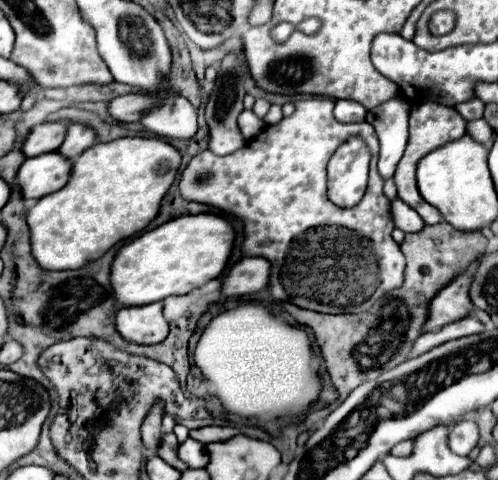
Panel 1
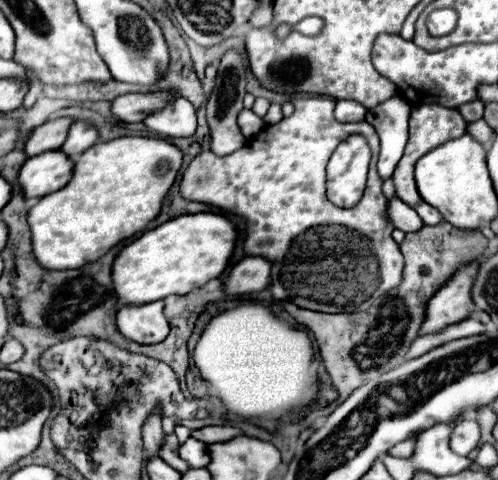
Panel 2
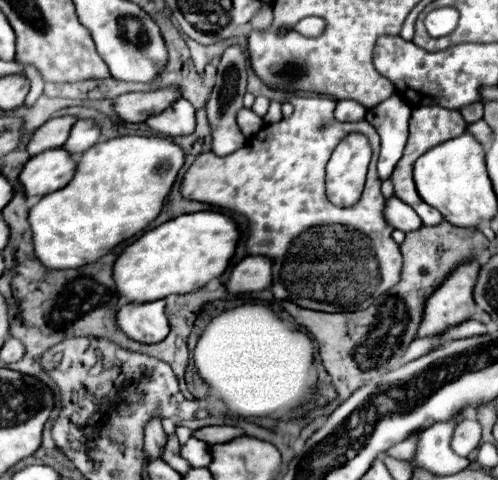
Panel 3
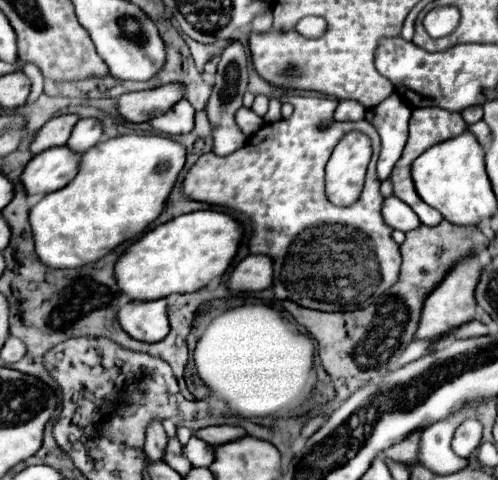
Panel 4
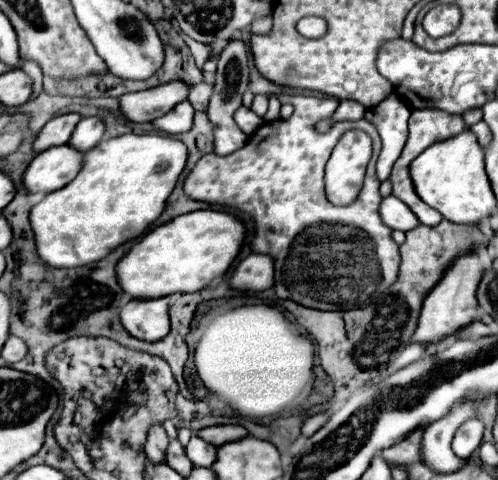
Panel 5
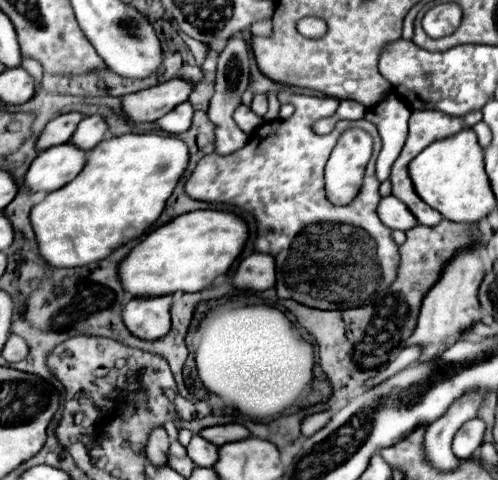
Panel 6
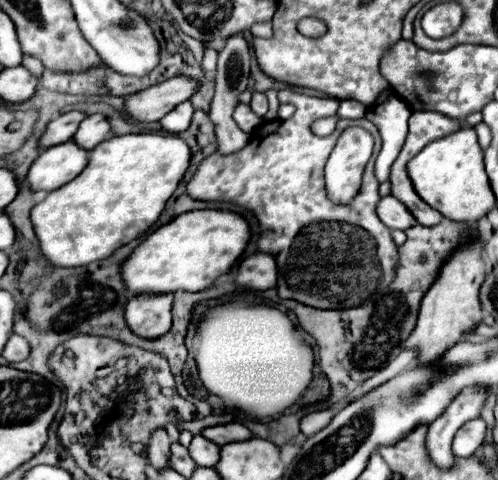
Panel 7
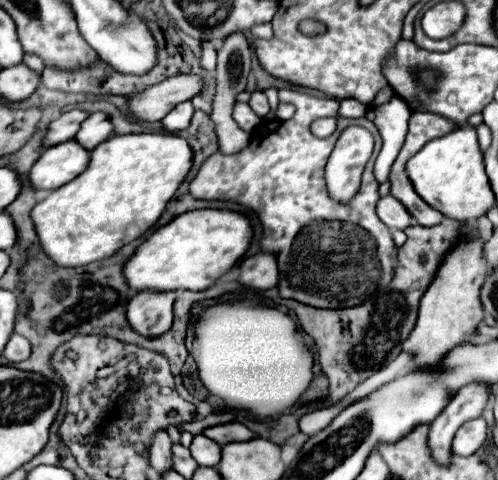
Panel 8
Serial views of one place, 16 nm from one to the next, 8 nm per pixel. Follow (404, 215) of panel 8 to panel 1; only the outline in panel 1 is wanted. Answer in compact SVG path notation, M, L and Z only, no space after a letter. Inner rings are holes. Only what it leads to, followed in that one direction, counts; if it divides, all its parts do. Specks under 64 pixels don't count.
M394 200L392 202L392 218L394 218L396 228L400 228L404 232L420 232L426 226L424 220L420 220L420 214L416 214L402 200Z

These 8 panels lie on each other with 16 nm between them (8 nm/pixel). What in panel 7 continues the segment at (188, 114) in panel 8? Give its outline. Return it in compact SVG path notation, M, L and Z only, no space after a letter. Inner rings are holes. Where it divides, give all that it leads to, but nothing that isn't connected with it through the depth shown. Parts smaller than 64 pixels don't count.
M190 101L182 102L178 104L172 112L168 112L160 122L162 130L170 132L170 134L180 134L184 130L188 130L188 124L192 124L192 114L194 114L194 108Z

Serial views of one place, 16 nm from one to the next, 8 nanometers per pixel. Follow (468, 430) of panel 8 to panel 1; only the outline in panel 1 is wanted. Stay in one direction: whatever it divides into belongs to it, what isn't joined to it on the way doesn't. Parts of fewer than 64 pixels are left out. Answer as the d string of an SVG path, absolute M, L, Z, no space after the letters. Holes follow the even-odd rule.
M462 420L452 426L452 436L448 436L448 448L458 456L468 456L478 442L478 426L472 420Z

